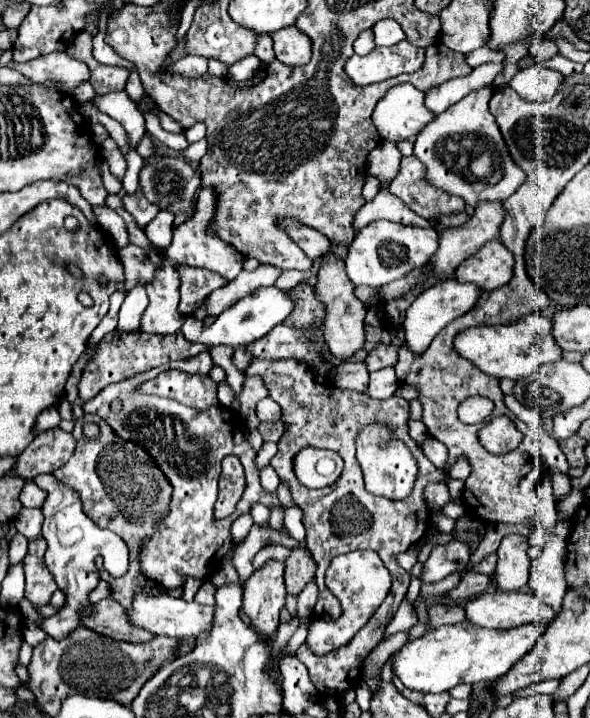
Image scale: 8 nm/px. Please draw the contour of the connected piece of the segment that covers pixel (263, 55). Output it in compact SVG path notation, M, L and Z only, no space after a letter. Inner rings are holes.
M258 34L254 54L256 54L262 62L266 62L266 64L276 58L276 56L274 56L274 50L272 50L272 38L270 38L270 34Z

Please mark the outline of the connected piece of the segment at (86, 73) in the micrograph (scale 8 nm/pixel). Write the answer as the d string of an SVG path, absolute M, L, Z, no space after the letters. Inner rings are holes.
M54 52L54 54L48 54L48 56L40 56L32 62L20 64L20 66L10 62L8 66L22 72L34 84L44 84L46 80L60 82L60 86L64 86L66 94L70 94L70 96L74 94L74 90L80 84L88 82L88 78L90 78L90 68L84 62L80 62L76 58L70 58L64 52Z

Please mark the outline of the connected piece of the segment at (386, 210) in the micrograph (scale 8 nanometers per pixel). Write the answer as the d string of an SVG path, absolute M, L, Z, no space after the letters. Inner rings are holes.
M382 188L372 202L368 202L360 208L360 214L356 214L356 230L364 228L366 224L380 220L380 218L392 220L392 222L398 222L398 224L418 226L418 228L432 228L432 224L428 220L414 214L394 194L390 194L388 188Z

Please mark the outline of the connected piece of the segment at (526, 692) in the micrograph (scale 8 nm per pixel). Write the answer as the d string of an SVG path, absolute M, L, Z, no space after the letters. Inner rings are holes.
M548 680L548 682L538 682L532 684L528 688L522 688L518 692L514 692L514 696L534 696L534 694L552 694L556 690L556 686L560 684L560 680Z

